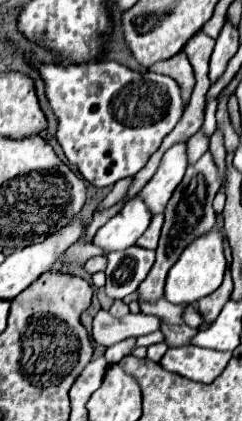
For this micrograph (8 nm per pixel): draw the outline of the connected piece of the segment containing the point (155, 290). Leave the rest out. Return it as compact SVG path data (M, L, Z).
M207 151L197 163L187 167L187 173L183 177L183 181L179 183L179 187L173 191L163 215L165 215L165 223L161 229L161 239L159 239L159 247L157 247L157 259L153 269L149 271L147 279L139 285L139 301L155 301L163 295L163 287L165 287L165 279L169 269L175 265L175 261L179 259L181 251L199 235L211 231L211 227L215 225L215 211L213 211L213 197L221 187L221 177L219 177L219 169L211 157L211 153Z

